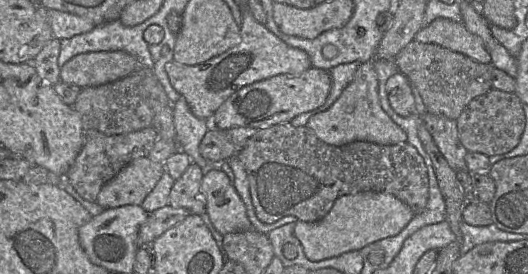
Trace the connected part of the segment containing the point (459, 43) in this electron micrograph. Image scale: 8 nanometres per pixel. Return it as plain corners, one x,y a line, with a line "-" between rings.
437,18
427,26
423,26
415,35
414,40
437,44
479,63
491,63
490,52
481,38
469,32
463,22

